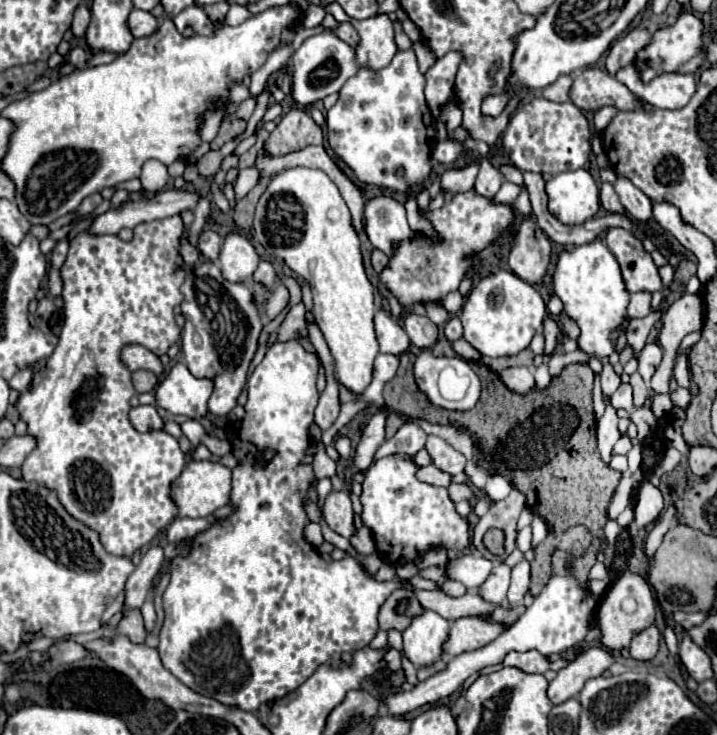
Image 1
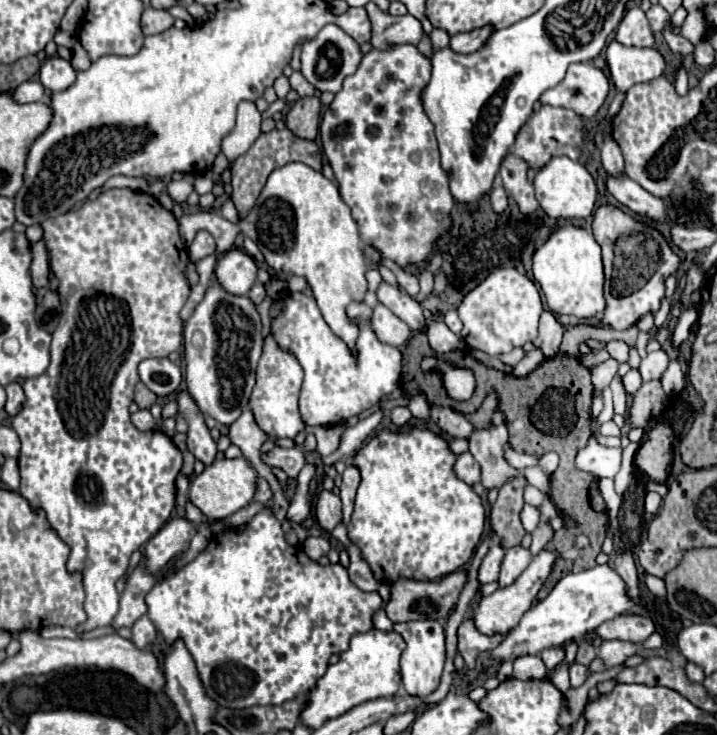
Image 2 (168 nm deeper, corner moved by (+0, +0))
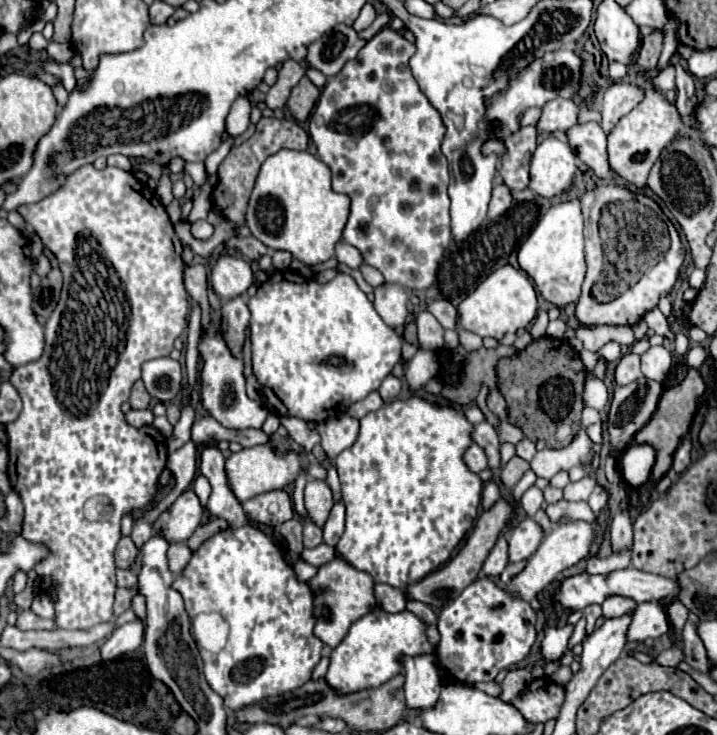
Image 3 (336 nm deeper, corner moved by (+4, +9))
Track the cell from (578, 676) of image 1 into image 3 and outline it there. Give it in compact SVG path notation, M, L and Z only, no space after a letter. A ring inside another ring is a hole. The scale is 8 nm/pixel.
M644 602L638 604L626 640L628 642L644 642L646 638L658 638L670 630L668 616L662 604L658 602Z

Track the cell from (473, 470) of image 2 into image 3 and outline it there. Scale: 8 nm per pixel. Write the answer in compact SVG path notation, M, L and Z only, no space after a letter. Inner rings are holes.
M470 444L470 446L468 446L468 450L464 452L464 462L466 462L466 466L468 466L472 472L476 472L476 474L480 474L480 472L486 468L486 464L488 464L486 454L484 454L484 450L482 450L478 444Z

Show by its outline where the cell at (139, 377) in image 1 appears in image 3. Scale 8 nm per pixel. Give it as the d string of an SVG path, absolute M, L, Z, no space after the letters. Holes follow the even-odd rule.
M132 392L130 404L132 404L132 408L148 408L150 406L150 394L148 392Z

